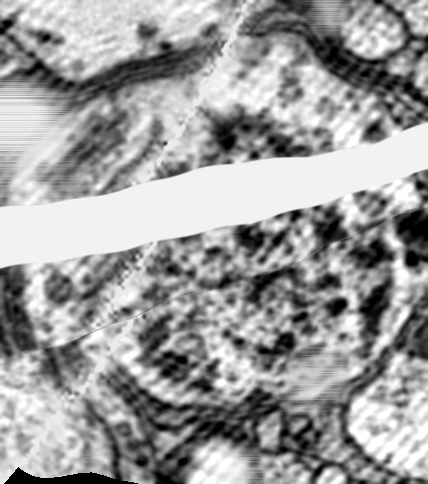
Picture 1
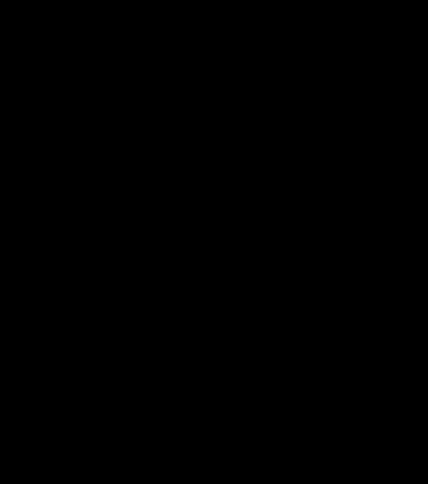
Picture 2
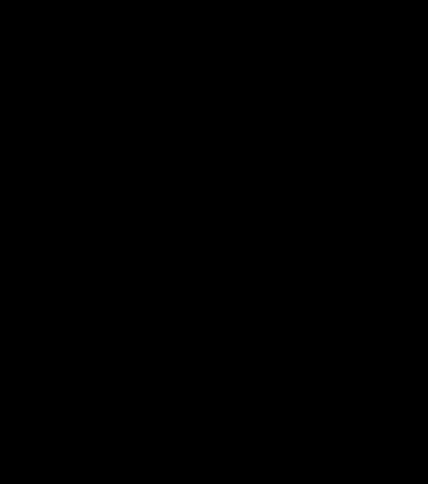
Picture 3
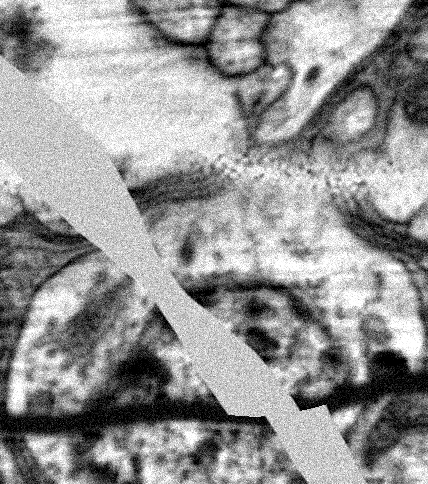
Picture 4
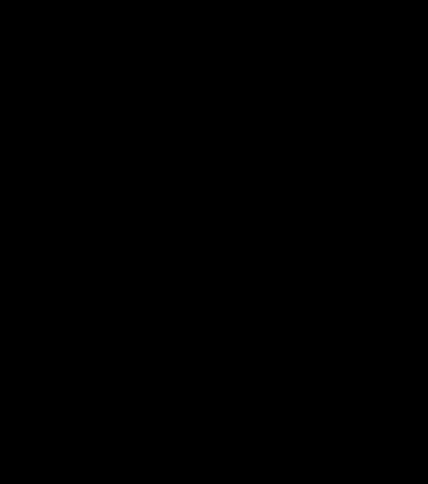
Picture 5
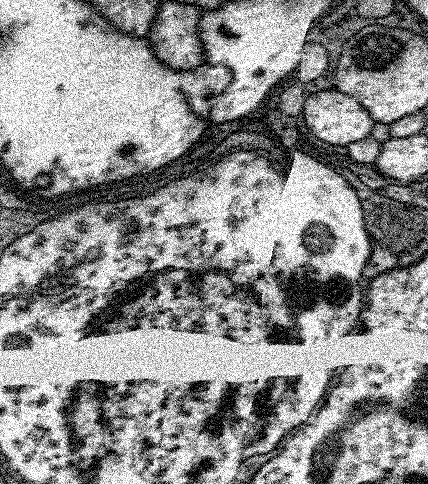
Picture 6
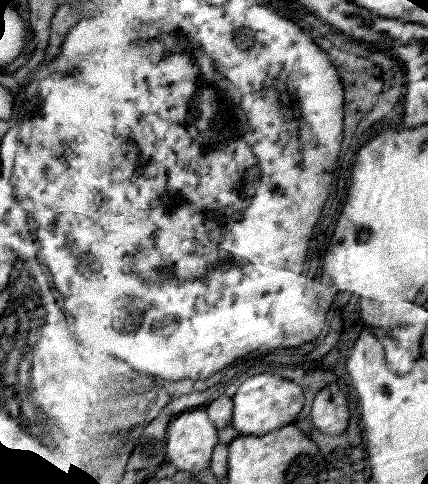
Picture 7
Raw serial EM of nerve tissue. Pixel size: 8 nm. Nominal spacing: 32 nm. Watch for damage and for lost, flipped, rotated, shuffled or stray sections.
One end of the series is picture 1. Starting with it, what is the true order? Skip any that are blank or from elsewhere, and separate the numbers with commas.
1, 7, 4, 6

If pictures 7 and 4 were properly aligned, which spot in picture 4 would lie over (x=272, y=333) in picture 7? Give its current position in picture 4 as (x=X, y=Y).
(x=326, y=224)

